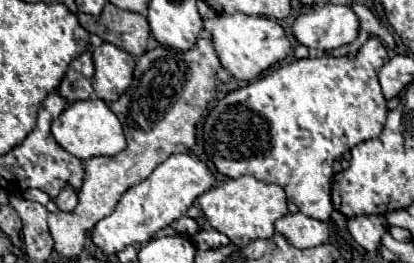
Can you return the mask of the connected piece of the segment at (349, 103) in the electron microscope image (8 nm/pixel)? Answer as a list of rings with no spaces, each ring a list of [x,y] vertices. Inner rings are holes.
[[[369,36],[353,58],[323,54],[317,58],[293,60],[291,64],[265,74],[257,82],[229,92],[209,112],[203,126],[207,158],[217,166],[221,174],[229,178],[249,174],[261,182],[281,186],[287,194],[287,200],[295,202],[301,214],[315,220],[329,220],[333,212],[333,162],[355,144],[373,140],[383,132],[389,112],[377,74],[387,64],[387,60],[387,50],[379,42],[379,38]]]

